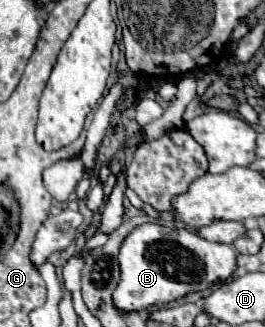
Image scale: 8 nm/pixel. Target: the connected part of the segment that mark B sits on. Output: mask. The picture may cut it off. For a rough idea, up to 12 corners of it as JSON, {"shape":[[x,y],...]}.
{"shape":[[135,227],[115,307],[139,311],[225,281],[231,245]]}

